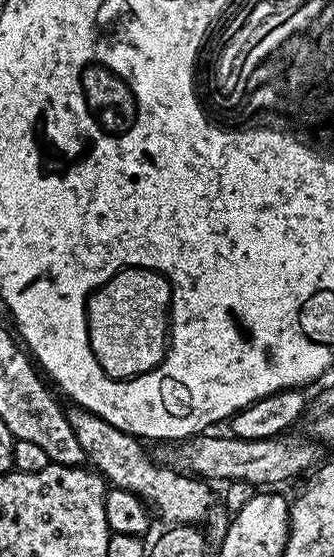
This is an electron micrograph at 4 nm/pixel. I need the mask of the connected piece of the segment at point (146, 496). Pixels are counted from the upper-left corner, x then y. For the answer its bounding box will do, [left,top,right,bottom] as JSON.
[65,405,213,526]

